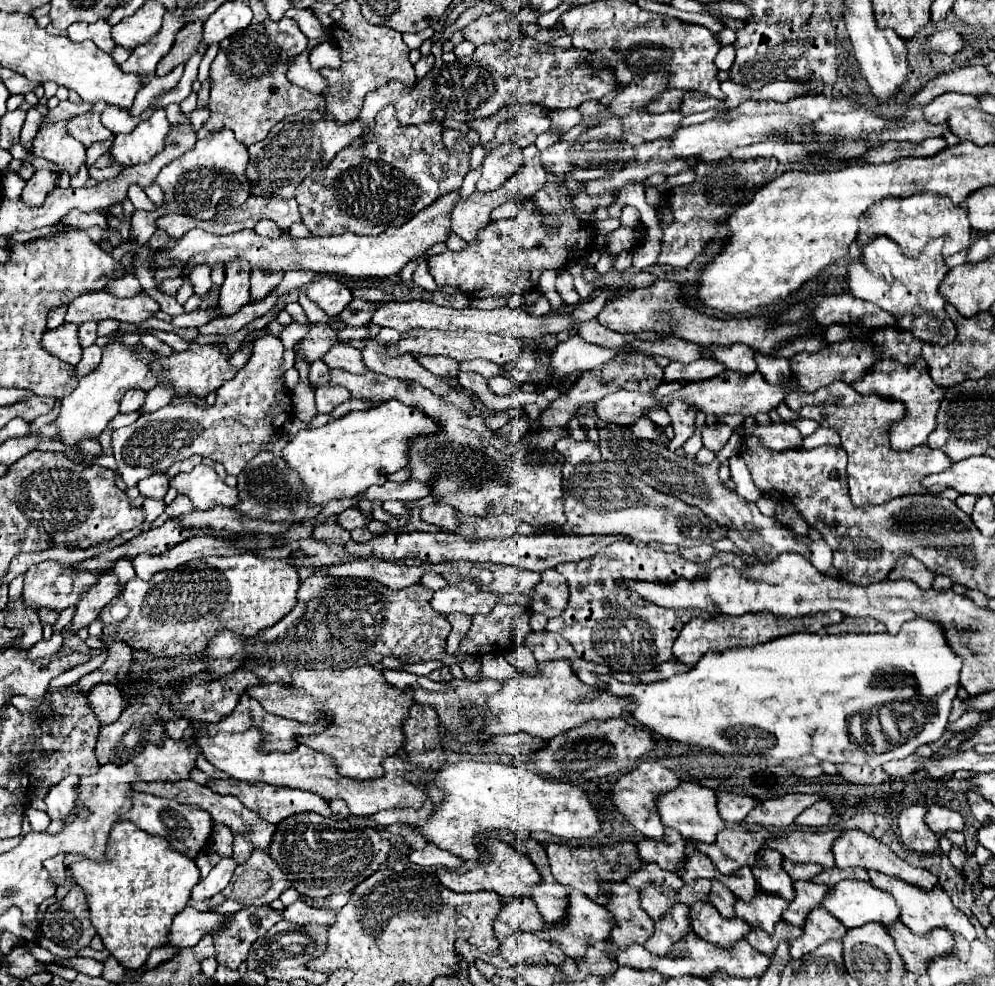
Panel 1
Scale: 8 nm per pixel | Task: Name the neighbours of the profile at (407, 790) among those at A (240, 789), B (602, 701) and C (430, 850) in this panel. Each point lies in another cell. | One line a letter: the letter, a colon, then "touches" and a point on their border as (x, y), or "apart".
A: touches (282, 786)
B: apart
C: apart

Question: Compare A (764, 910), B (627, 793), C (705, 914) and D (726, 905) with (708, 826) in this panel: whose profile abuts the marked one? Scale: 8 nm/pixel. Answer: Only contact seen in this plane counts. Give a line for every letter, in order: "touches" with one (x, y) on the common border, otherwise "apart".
A: apart
B: touches (657, 803)
C: apart
D: apart

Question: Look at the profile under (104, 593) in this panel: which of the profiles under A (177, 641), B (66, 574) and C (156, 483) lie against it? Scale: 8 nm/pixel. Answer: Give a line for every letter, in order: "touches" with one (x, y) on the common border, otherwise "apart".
A: touches (110, 602)
B: touches (88, 589)
C: apart

